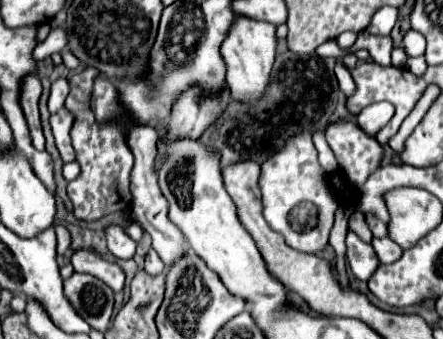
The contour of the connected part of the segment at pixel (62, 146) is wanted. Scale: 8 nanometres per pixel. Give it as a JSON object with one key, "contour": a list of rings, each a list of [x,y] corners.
{"contour":[[[62,107],[58,113],[54,113],[50,117],[50,125],[52,125],[52,133],[54,133],[54,139],[56,139],[56,147],[62,155],[62,159],[70,159],[70,151],[72,151],[72,145],[70,145],[70,125],[74,123],[74,115]]]}

